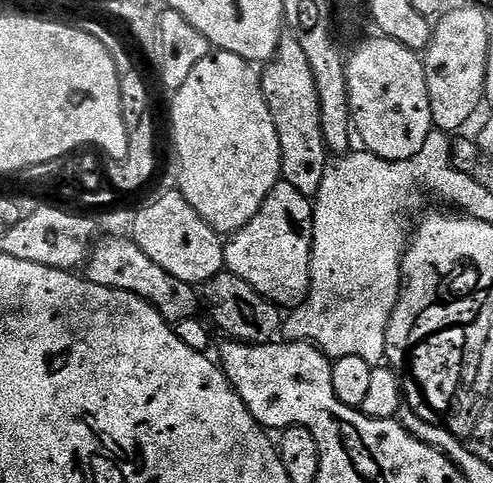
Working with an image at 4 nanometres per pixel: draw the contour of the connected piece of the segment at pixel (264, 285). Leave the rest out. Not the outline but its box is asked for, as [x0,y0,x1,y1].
[224,181,314,308]

